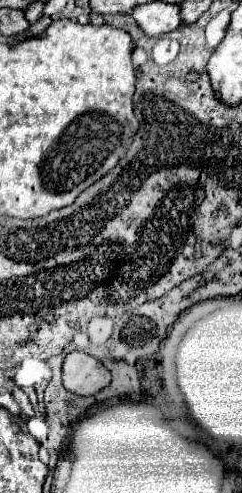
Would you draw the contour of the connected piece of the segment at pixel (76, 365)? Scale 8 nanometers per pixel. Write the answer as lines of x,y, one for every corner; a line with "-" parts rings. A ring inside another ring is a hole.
83,351
67,353
63,363
63,387
77,395
95,395
111,383
111,373

